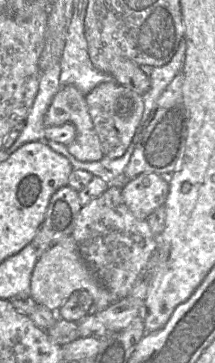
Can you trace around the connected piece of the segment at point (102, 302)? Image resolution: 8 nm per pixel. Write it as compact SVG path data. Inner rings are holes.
M72 236L52 244L38 258L30 281L30 297L38 304L56 312L75 291L85 290L93 299L96 312L104 310L113 303L113 297L100 283L82 258L77 243Z

